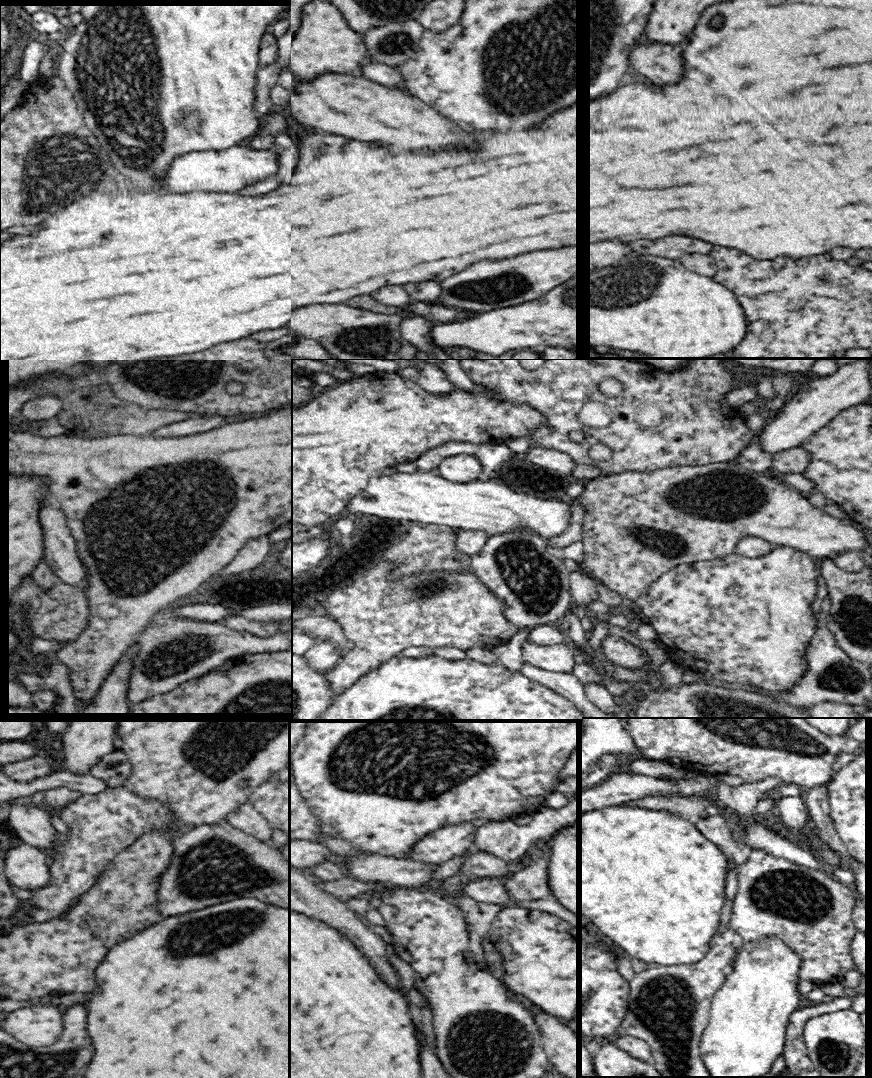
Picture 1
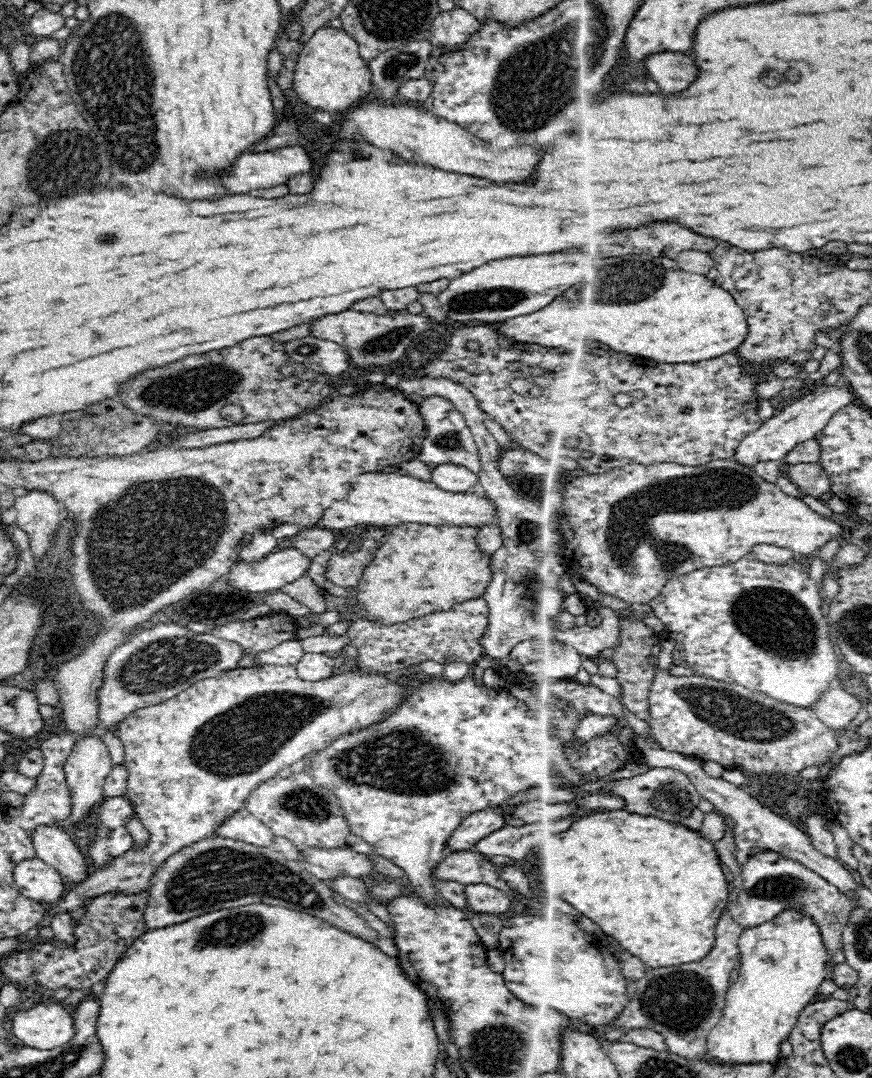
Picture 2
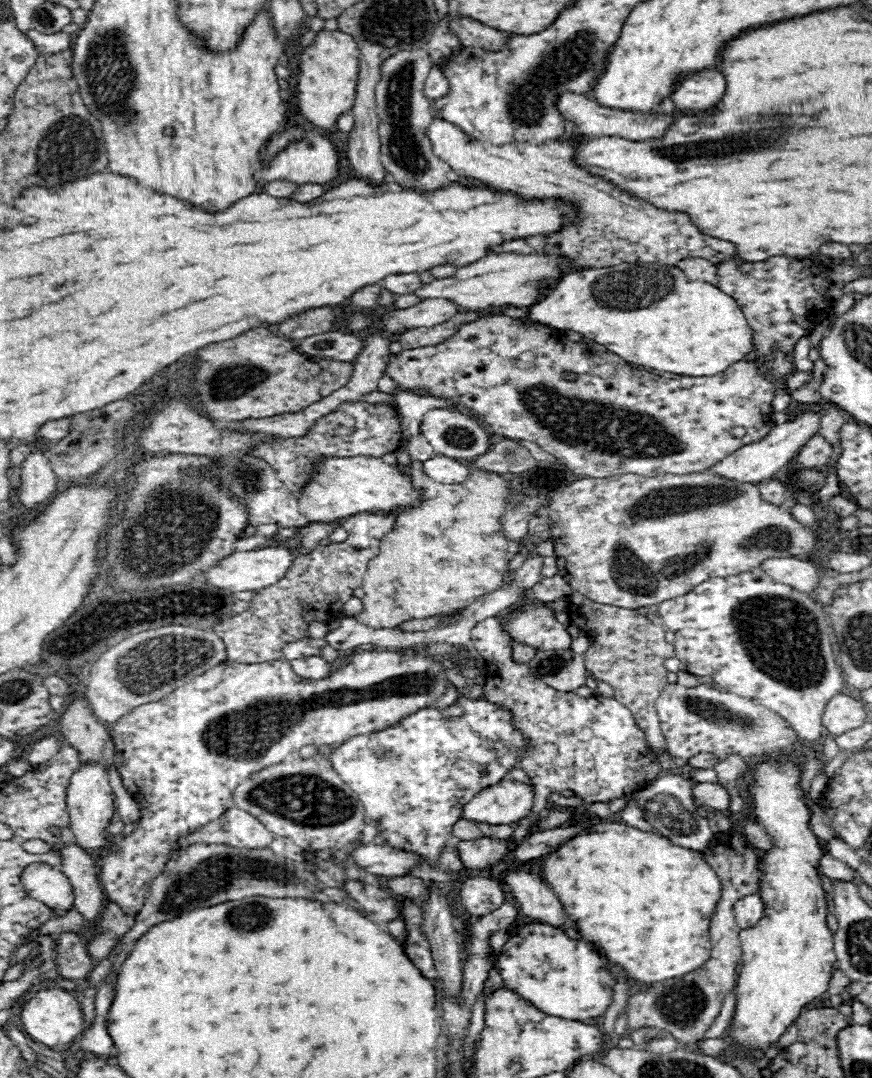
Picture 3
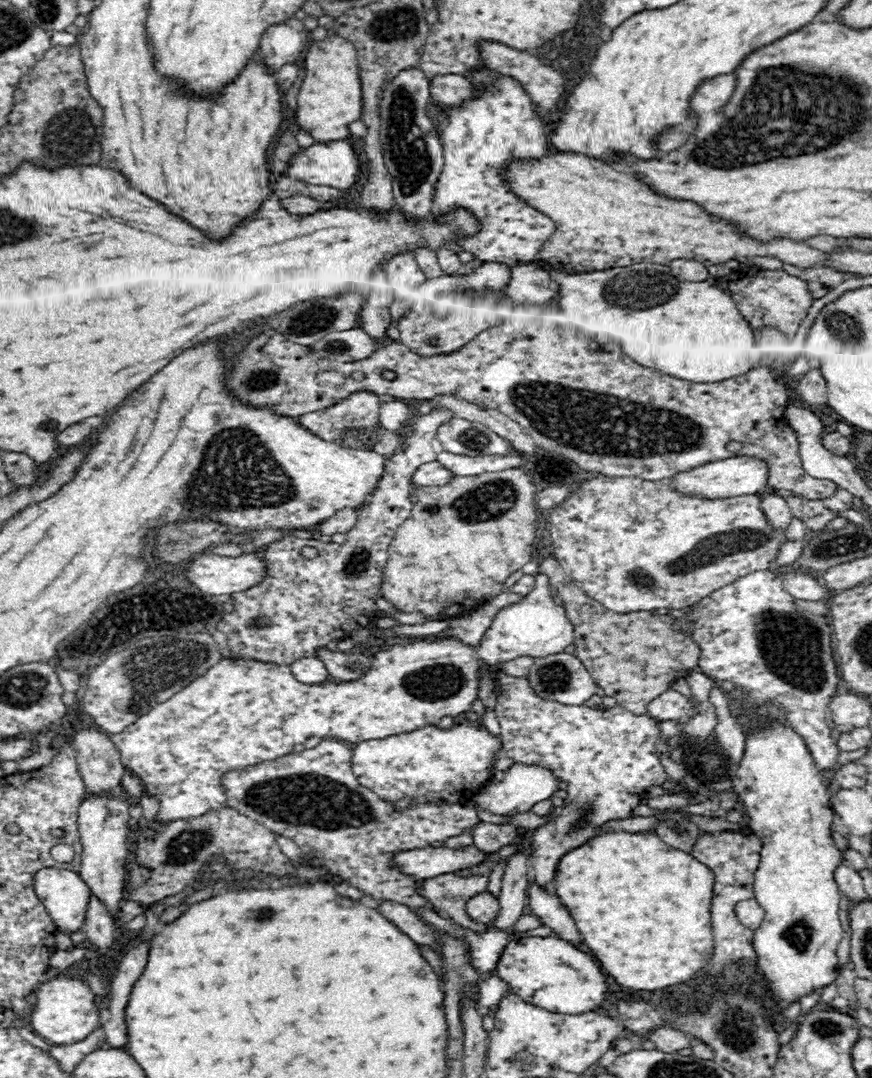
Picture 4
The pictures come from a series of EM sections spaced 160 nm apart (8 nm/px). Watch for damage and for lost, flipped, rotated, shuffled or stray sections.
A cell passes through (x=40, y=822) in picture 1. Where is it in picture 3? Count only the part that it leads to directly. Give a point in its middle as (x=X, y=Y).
(x=80, y=867)

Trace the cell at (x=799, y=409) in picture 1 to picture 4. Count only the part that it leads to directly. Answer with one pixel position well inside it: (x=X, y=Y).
(x=735, y=476)

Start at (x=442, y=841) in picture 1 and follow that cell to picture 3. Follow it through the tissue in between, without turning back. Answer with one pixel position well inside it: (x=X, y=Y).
(x=506, y=803)

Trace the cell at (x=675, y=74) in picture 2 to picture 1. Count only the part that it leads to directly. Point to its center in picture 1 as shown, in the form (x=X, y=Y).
(x=663, y=64)

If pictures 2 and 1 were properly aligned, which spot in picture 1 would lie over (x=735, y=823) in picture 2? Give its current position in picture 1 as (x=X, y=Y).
(x=727, y=827)

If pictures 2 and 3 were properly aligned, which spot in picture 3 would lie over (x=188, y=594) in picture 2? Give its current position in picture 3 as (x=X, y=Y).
(x=188, y=588)

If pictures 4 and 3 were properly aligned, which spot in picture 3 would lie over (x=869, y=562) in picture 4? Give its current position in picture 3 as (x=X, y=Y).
(x=865, y=562)

